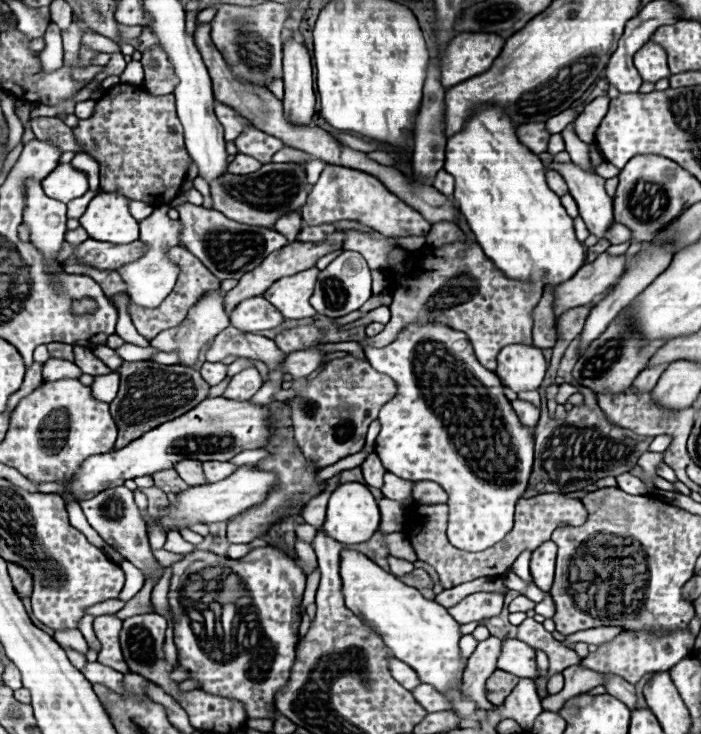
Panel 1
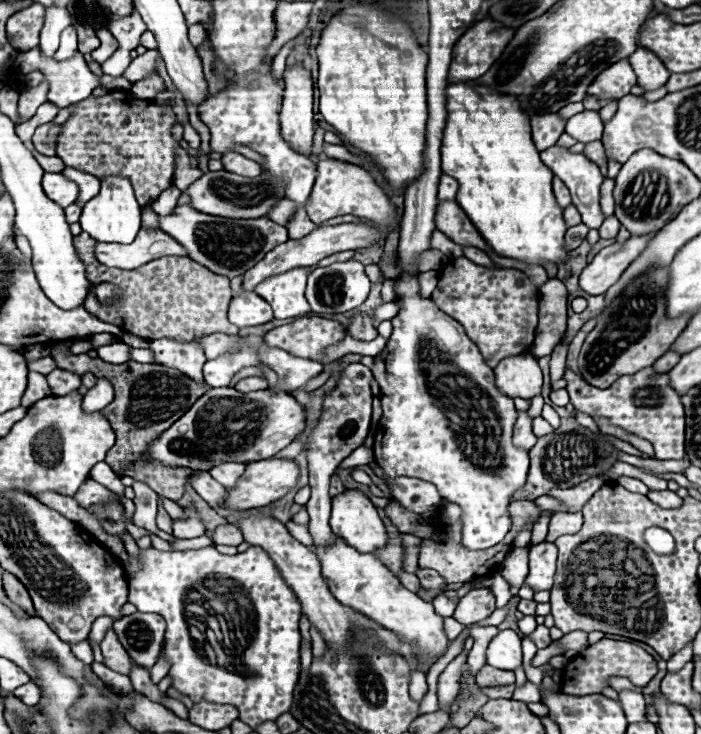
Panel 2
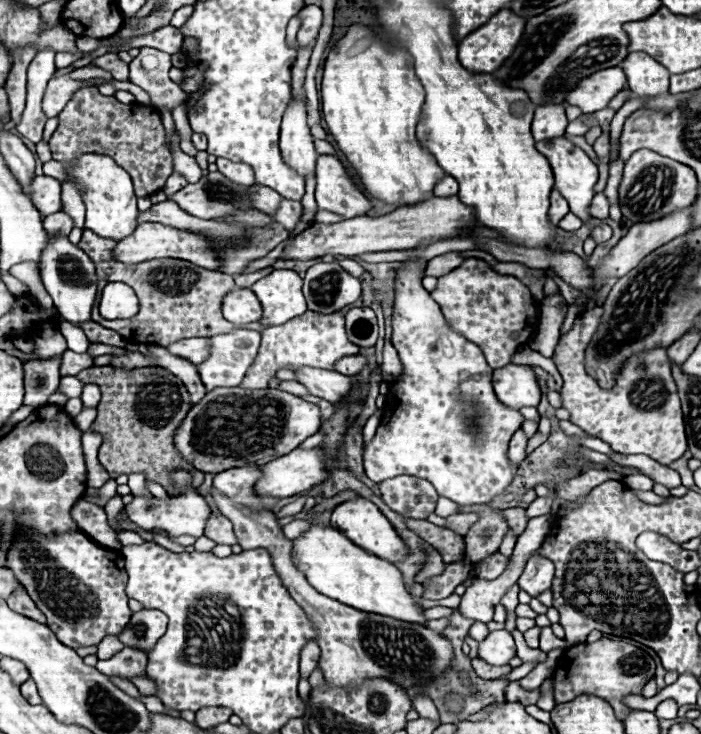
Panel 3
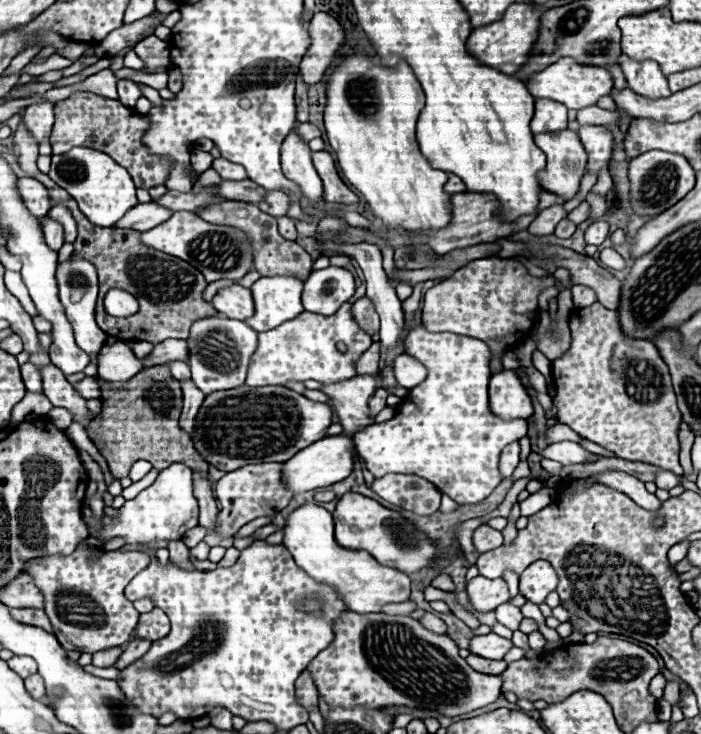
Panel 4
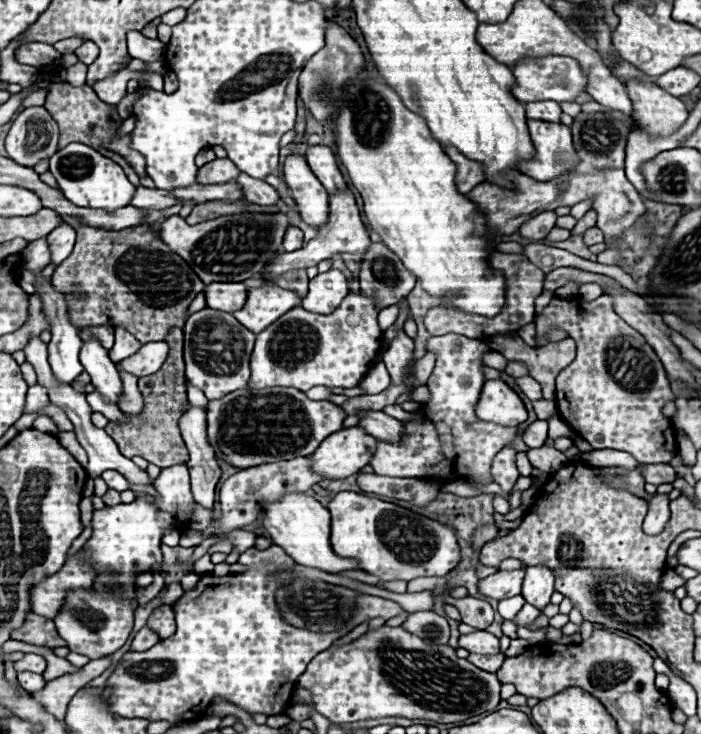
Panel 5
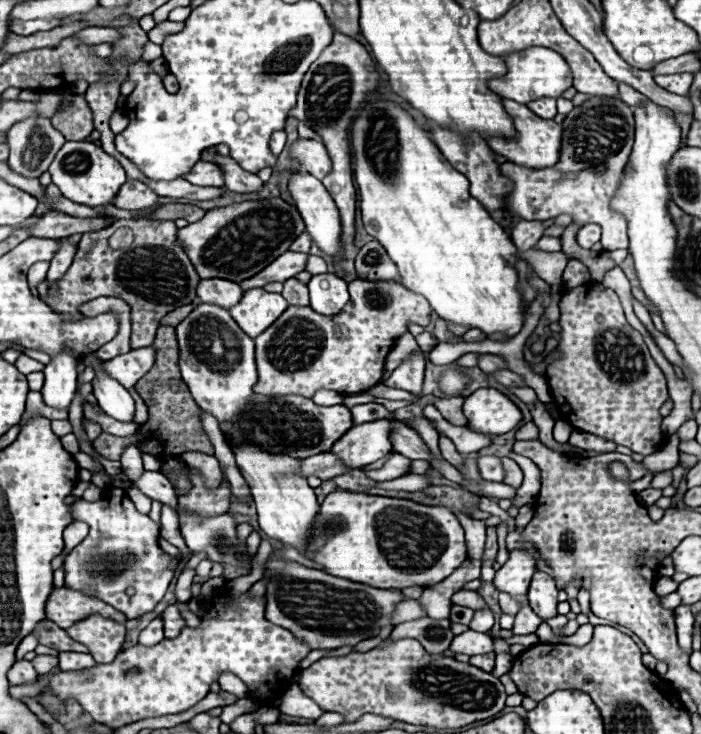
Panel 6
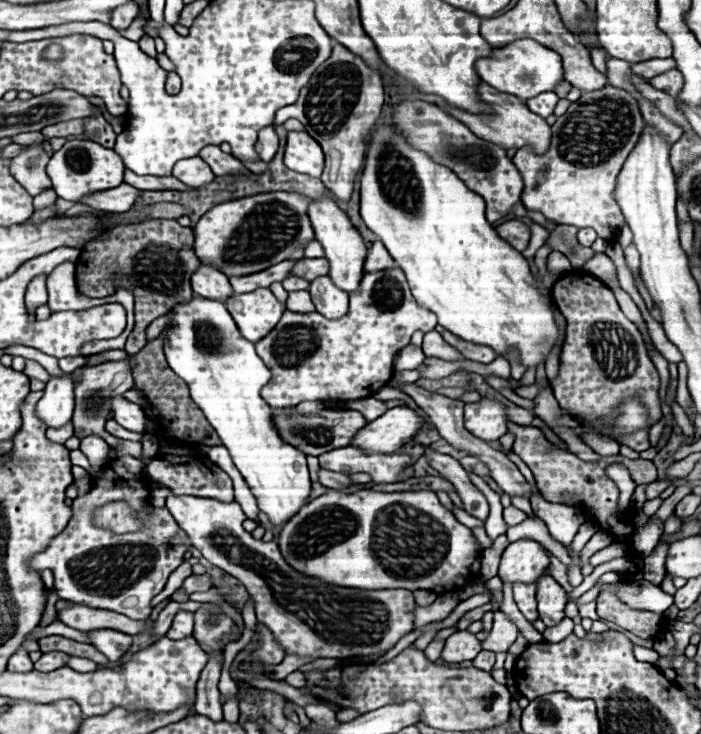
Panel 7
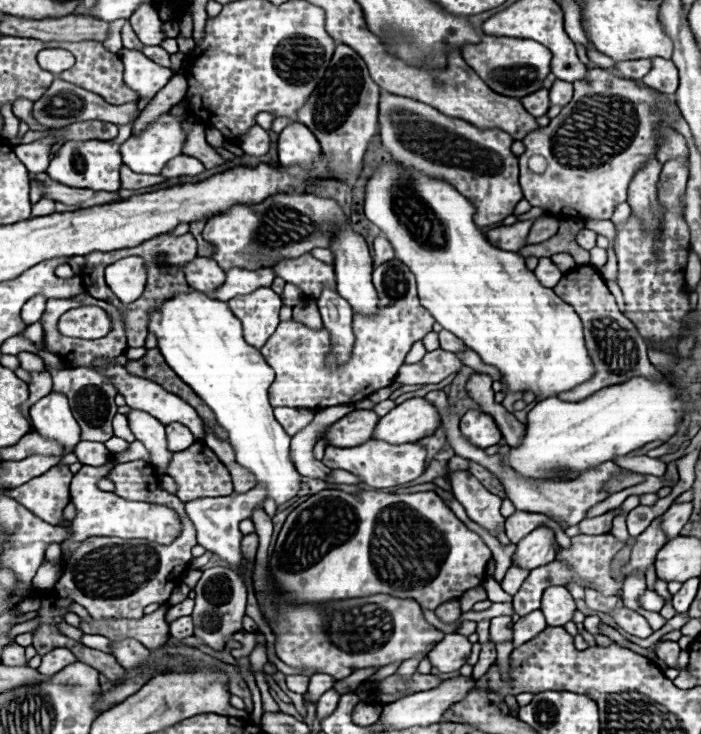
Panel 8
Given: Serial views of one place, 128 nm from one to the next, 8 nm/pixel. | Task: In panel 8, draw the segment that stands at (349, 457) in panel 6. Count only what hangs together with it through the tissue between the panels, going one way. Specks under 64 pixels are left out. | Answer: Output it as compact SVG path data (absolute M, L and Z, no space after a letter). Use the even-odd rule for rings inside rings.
M410 398L380 418L374 440L390 444L416 442L440 428L440 412L426 398Z

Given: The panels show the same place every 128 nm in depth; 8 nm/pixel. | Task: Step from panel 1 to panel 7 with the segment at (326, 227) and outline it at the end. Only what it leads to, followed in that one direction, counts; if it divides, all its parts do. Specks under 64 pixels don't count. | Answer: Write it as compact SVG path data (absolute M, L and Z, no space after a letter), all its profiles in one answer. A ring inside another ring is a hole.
M208 146L202 148L198 154L216 176L226 176L226 174L248 174L244 164L236 160L232 154L226 154L220 150L220 146Z

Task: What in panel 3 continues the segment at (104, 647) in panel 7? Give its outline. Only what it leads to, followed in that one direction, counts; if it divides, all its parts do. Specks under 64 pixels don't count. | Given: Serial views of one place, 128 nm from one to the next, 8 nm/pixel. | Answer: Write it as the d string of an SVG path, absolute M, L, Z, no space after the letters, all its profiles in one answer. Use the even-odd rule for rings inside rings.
M26 532L12 544L8 568L46 614L48 628L68 648L98 646L104 636L120 636L132 616L124 594L128 574L120 566L120 552L98 546L82 532L68 532L52 540Z

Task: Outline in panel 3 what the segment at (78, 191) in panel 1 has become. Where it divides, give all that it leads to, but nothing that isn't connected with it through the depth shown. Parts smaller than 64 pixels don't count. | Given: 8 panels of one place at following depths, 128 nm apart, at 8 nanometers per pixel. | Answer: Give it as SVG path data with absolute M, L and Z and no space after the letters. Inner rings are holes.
M36 176L30 184L30 196L34 206L40 210L42 216L50 216L54 212L60 212L60 182L52 180L48 176Z

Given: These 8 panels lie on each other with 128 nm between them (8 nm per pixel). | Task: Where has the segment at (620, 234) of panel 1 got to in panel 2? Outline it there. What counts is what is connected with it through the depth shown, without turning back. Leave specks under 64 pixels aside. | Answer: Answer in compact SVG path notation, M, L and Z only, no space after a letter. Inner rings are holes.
M610 216L604 220L604 224L600 226L600 238L616 238L618 234L618 228L620 228L620 222L616 220L616 216Z

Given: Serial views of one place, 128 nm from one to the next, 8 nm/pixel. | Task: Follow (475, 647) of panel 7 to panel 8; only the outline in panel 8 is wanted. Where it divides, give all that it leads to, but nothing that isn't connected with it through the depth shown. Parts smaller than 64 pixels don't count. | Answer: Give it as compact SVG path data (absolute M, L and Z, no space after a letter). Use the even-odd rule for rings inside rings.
M446 634L444 640L432 648L432 652L428 654L428 660L438 672L454 672L466 664L470 650L472 650L472 644L468 642L466 636Z

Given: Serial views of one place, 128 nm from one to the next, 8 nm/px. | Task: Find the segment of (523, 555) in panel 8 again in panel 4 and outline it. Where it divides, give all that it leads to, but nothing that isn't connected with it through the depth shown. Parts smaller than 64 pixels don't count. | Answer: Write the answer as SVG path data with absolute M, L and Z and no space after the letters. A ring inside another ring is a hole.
M476 576L468 582L470 604L476 612L492 612L496 606L510 600L508 584L504 580L488 580L484 576Z

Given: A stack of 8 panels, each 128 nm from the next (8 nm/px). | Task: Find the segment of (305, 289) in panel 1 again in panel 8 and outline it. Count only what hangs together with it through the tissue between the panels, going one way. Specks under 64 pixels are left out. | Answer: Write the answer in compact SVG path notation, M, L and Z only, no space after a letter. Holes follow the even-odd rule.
M258 288L252 294L234 296L228 300L228 306L242 322L246 342L258 350L268 342L280 324L278 312L282 308L282 300L270 288Z

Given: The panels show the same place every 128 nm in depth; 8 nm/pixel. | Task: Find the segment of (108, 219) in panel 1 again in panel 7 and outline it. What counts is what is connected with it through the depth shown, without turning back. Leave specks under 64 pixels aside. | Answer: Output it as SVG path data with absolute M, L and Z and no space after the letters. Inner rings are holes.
M70 140L66 142L48 162L46 168L56 194L64 200L78 202L84 194L116 188L124 182L124 162L114 150L104 148L92 140Z

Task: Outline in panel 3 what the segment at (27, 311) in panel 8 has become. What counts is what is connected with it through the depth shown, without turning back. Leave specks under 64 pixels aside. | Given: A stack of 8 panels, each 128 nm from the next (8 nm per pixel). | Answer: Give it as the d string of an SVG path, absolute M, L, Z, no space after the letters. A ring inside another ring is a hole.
M56 212L56 214L44 218L44 228L52 240L56 236L68 236L72 230L72 218L64 212Z

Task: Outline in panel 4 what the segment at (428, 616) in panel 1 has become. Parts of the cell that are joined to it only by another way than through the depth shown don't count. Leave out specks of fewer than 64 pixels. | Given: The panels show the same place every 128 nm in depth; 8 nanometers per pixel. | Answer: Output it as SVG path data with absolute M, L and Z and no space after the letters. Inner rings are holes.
M312 502L298 506L294 512L288 514L282 532L282 544L294 556L296 564L306 570L314 580L334 586L344 596L344 602L352 612L380 612L382 606L388 602L404 602L410 598L410 578L404 572L380 566L368 552L352 552L336 544L332 514L326 508Z

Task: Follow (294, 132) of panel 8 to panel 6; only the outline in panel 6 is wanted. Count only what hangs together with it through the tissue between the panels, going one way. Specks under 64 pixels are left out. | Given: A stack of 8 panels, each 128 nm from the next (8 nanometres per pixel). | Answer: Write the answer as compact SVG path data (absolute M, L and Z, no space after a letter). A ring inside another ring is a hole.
M298 138L290 146L290 158L296 160L308 174L316 176L318 180L322 180L332 168L330 156L328 156L324 144L318 140Z

